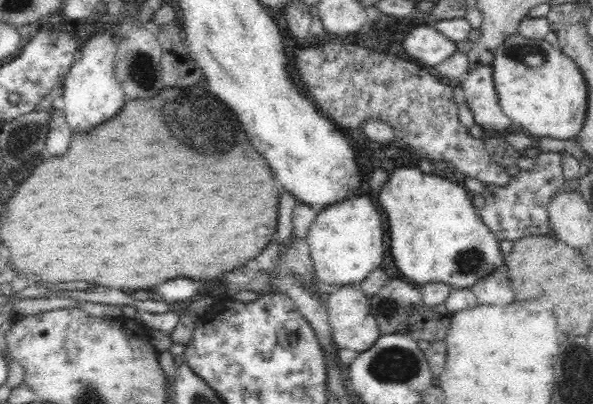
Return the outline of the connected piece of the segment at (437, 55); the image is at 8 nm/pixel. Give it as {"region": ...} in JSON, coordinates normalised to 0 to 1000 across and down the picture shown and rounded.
{"region":[[[722,59],[691,72],[669,121],[698,144],[707,161],[728,173],[769,126],[769,106]]]}

